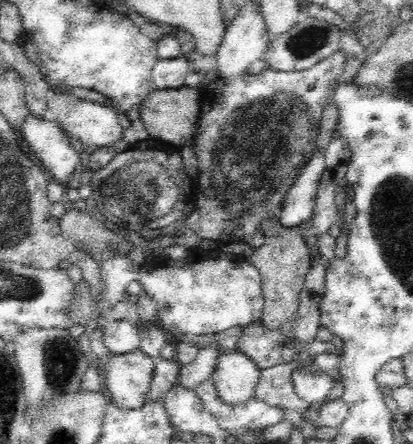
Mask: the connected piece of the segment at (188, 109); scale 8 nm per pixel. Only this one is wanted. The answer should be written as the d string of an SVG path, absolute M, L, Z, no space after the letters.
M181 86L181 88L155 89L138 105L140 119L150 137L168 144L179 145L191 143L197 132L200 117L200 90L198 87Z

